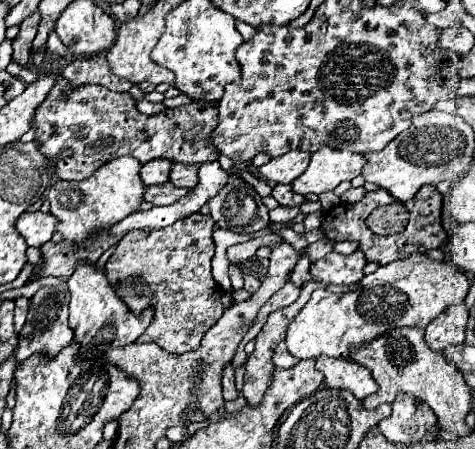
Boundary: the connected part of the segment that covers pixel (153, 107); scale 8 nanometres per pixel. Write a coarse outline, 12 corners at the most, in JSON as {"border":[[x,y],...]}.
{"border":[[139,100],[137,110],[155,116],[167,110],[167,106],[153,104],[149,100]]}

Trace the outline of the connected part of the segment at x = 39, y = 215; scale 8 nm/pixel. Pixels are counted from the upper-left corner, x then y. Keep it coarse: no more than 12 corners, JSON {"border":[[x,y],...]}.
{"border":[[23,212],[17,232],[27,246],[51,240],[57,220],[49,212]]}

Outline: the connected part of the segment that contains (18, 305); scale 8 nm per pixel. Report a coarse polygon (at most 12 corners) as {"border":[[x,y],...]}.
{"border":[[29,298],[15,300],[15,332],[25,324]]}

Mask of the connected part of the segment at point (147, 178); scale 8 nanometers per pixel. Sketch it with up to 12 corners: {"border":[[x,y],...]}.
{"border":[[151,160],[141,168],[145,186],[169,182],[169,160]]}

